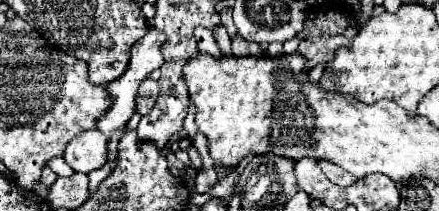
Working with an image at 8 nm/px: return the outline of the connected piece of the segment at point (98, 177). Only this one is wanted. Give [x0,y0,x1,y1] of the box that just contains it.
[88,164,115,195]

